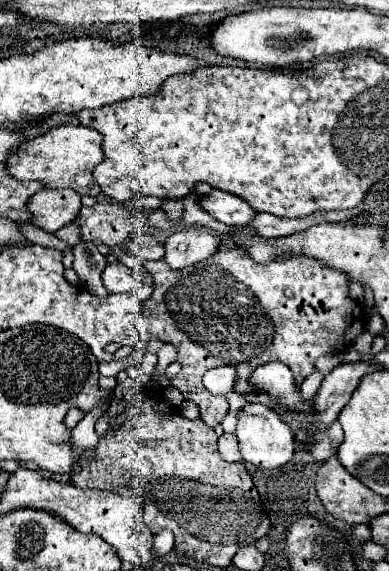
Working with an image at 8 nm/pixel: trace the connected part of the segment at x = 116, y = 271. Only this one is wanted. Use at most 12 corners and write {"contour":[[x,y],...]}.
{"contour":[[121,262],[107,264],[101,278],[109,294],[139,286]]}

